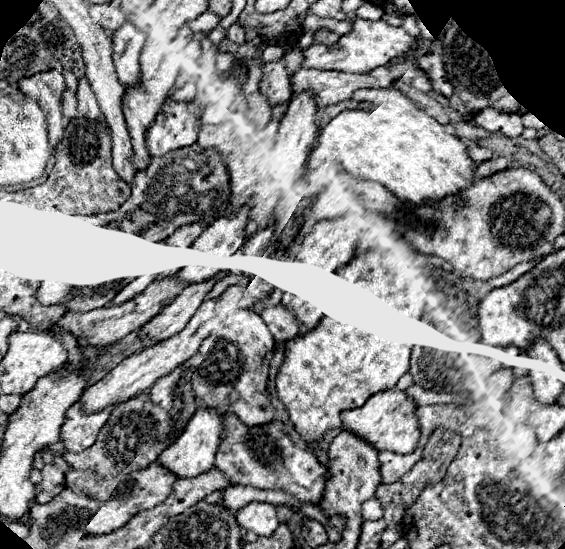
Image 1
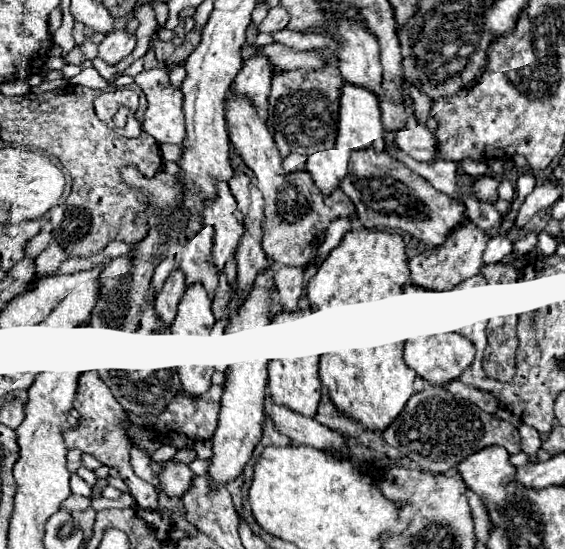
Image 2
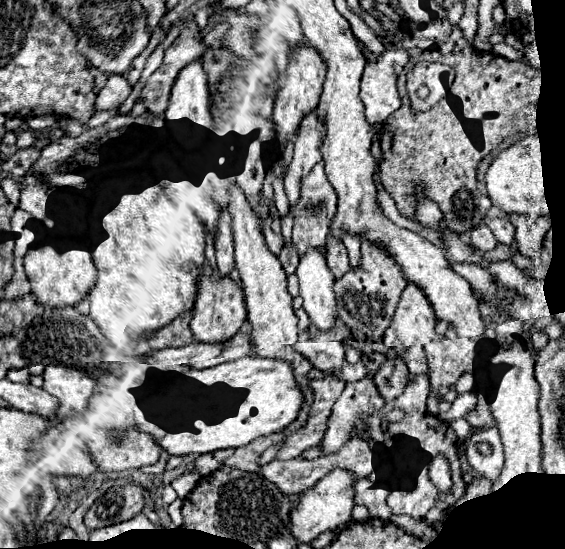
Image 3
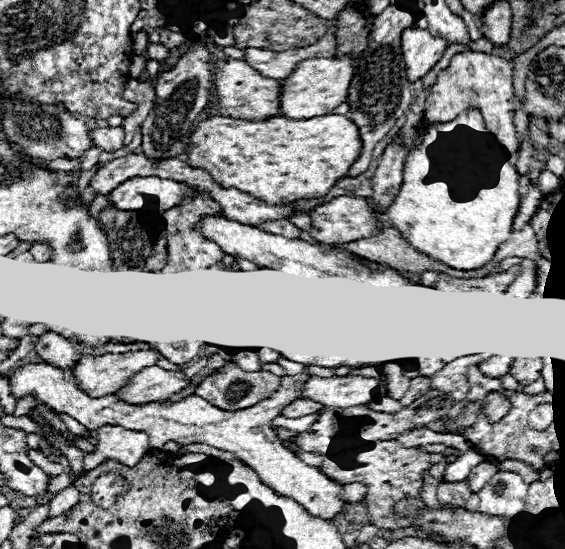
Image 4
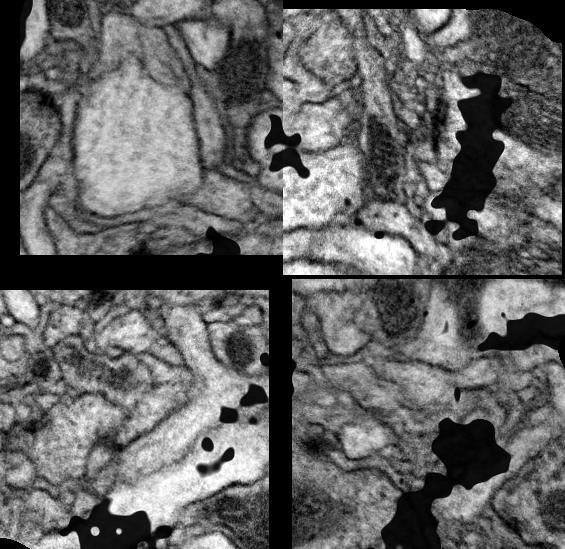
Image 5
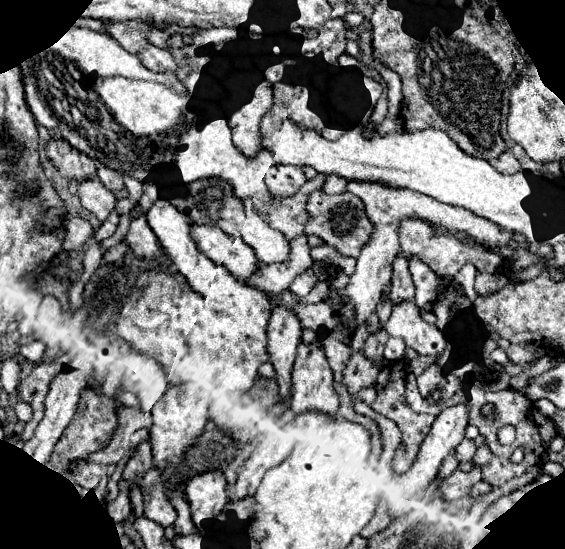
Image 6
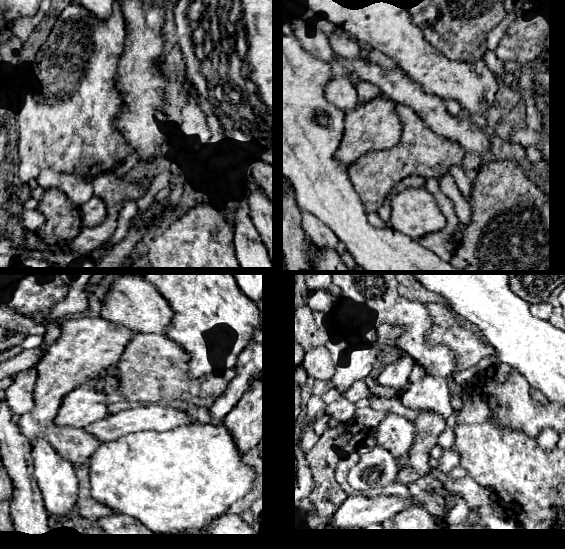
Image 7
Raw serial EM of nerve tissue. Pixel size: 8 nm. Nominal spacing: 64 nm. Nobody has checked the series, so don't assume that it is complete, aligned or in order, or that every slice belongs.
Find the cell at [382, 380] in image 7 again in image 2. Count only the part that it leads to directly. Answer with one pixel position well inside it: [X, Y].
[165, 304]

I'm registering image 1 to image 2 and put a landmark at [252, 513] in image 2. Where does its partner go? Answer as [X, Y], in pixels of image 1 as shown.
[347, 118]

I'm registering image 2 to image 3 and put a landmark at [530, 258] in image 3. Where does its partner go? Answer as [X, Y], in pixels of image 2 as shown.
[6, 275]

